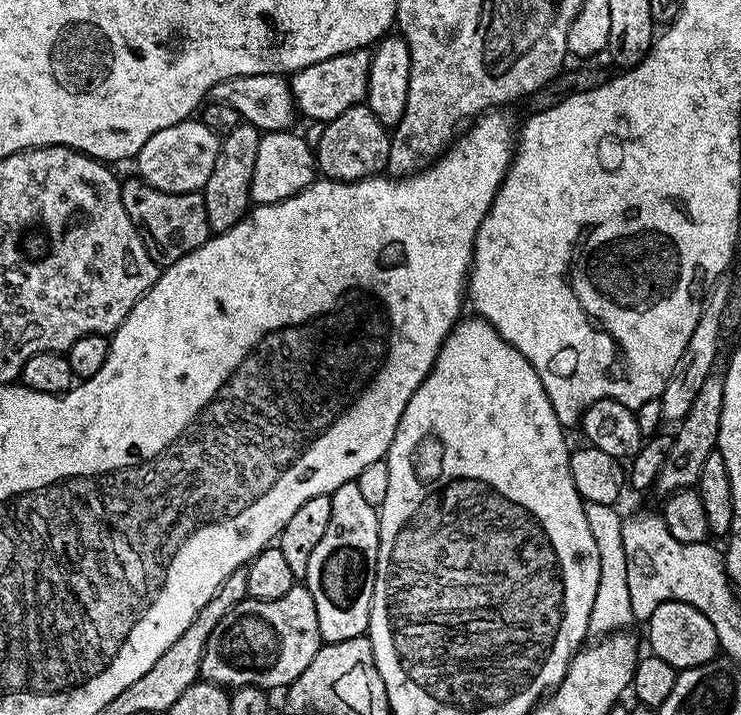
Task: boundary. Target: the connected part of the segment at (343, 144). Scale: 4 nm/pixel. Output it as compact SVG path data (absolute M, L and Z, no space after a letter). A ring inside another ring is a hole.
M367 103L355 104L338 118L323 125L320 137L314 140L316 167L321 177L355 182L368 176L379 176L387 169L390 154L390 132L368 109Z

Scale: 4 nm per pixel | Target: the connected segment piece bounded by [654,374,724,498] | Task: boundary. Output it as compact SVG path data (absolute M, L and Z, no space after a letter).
M713 374L702 382L702 390L698 390L698 398L694 398L694 406L690 406L690 414L679 421L677 432L672 436L670 454L666 454L666 462L656 479L655 491L667 498L679 488L695 488L702 474L702 466L710 454L717 451L718 430L722 422L722 402L724 401L723 375Z

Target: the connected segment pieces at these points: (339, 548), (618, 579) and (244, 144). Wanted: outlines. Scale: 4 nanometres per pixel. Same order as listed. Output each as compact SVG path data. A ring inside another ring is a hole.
M356 483L338 486L330 495L330 526L326 526L326 534L322 534L318 546L314 546L303 579L314 598L320 639L326 644L346 642L346 638L367 633L380 541L378 510L365 501Z
M585 503L584 509L590 534L594 534L594 546L598 546L598 590L594 594L594 606L590 609L588 636L603 638L614 632L625 631L628 623L634 620L630 606L630 585L626 583L626 550L622 546L624 520L612 506Z
M239 122L223 133L213 173L202 191L208 226L213 233L230 230L230 226L238 223L250 210L250 182L254 162L258 159L258 142L261 135L259 129L245 122Z

